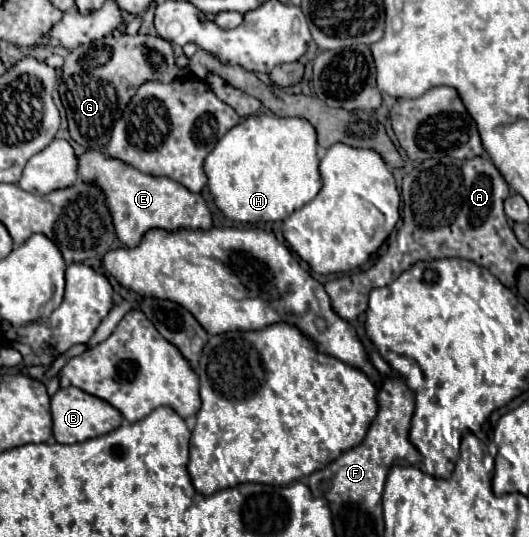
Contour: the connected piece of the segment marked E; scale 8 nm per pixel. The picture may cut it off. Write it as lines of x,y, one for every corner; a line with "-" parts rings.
89,150
79,158
79,174
85,182
97,184
105,196
113,216
117,238
127,246
139,246
141,238
153,230
209,230
213,226
211,212
201,194
187,190
183,184
163,178
163,176
149,176
133,166
127,166
115,158
109,158
101,150

